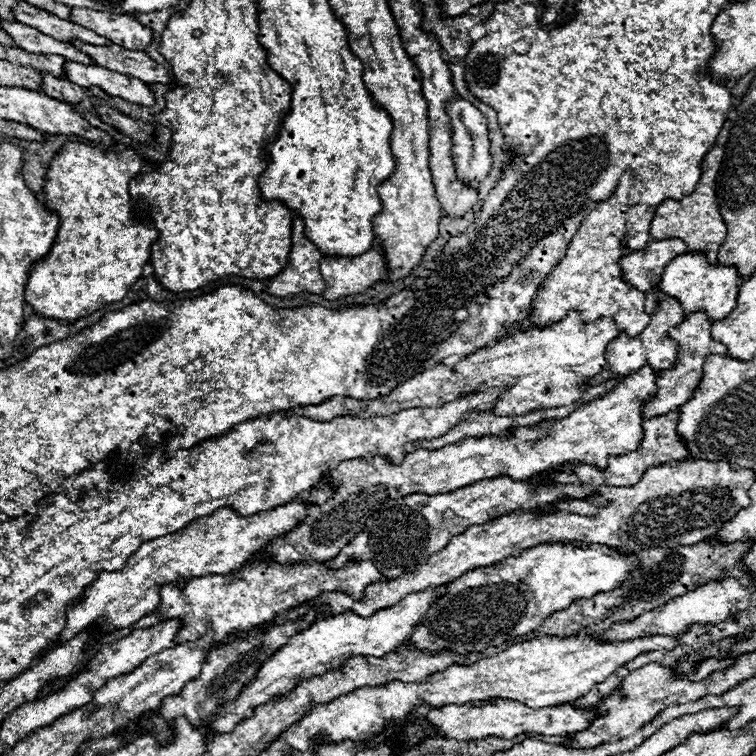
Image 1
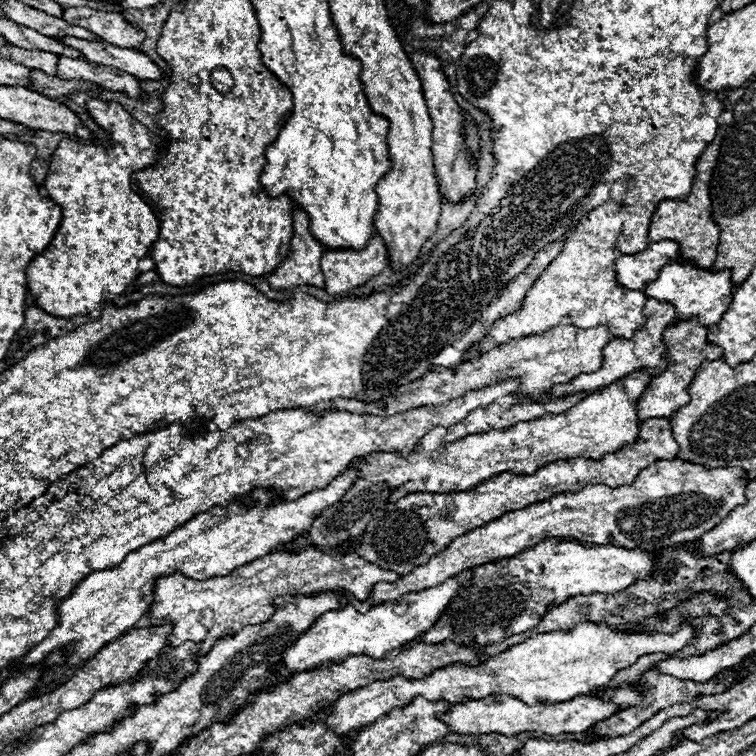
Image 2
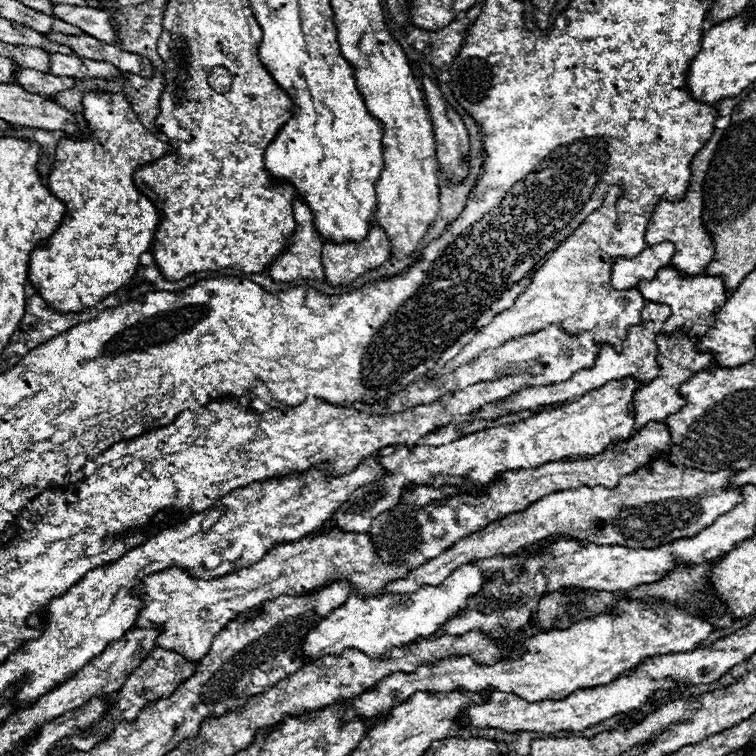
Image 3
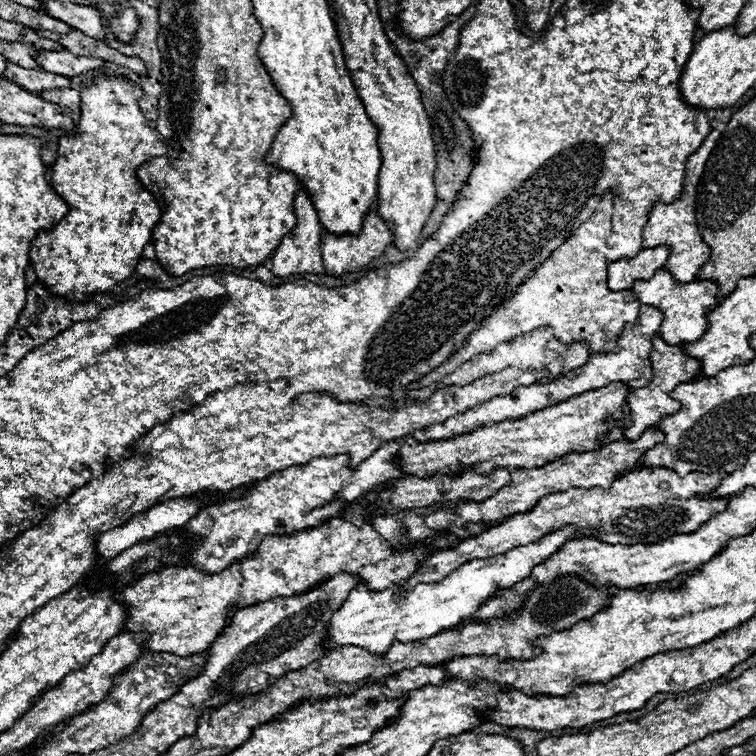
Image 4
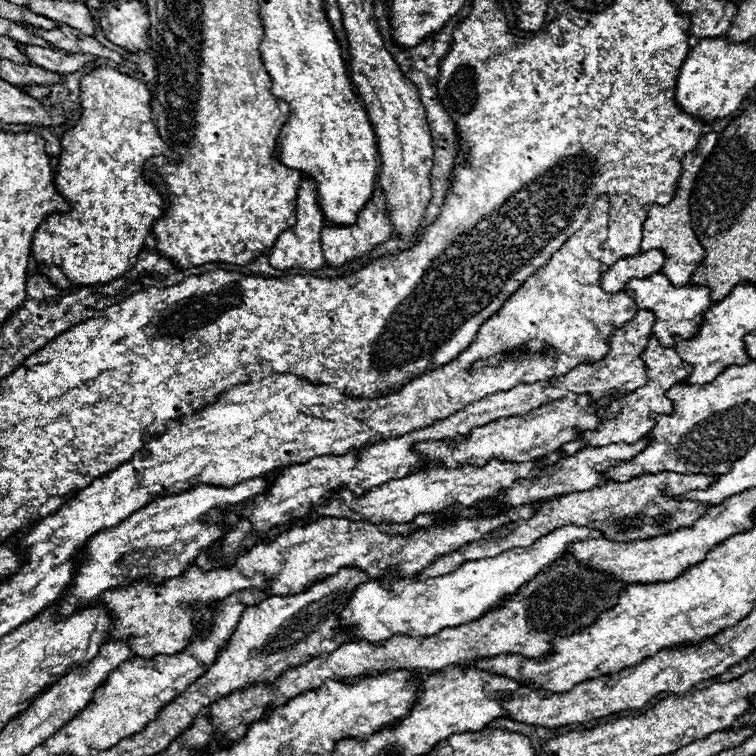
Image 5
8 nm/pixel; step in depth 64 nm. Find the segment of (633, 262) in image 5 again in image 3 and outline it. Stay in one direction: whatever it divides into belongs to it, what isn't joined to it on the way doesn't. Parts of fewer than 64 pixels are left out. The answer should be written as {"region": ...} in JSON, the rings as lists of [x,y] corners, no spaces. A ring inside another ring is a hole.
{"region":[[[662,242],[656,246],[648,246],[640,256],[616,260],[612,264],[612,278],[610,284],[616,290],[630,290],[636,288],[640,280],[652,280],[656,272],[670,264],[674,254],[672,242]]]}

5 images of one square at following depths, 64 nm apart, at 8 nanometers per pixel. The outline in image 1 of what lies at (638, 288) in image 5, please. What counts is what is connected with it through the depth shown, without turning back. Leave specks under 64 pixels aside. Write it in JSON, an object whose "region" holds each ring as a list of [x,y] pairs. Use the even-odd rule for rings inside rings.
{"region":[[[684,254],[672,260],[664,268],[664,276],[660,284],[656,286],[658,292],[664,292],[680,302],[684,308],[684,314],[692,312],[704,312],[712,322],[726,318],[734,308],[736,308],[736,298],[738,298],[738,272],[732,266],[714,266],[706,262],[704,254]]]}

